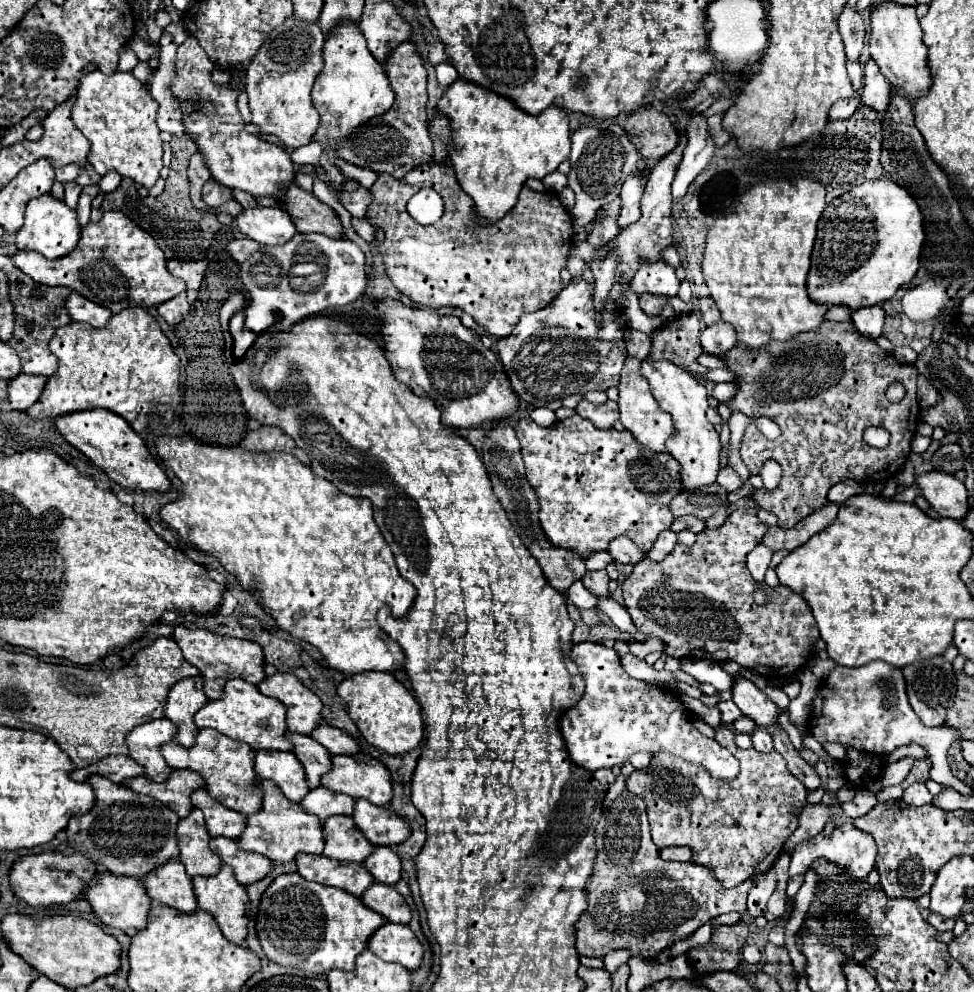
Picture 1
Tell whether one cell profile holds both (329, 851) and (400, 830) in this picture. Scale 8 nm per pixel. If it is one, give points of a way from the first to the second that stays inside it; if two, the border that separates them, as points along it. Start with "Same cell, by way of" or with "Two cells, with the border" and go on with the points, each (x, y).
Two cells, with the border (351, 816), (356, 827), (364, 834), (364, 837), (375, 846)

